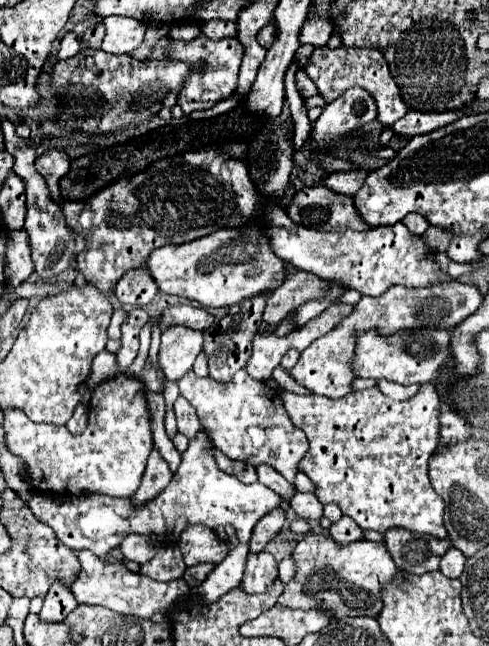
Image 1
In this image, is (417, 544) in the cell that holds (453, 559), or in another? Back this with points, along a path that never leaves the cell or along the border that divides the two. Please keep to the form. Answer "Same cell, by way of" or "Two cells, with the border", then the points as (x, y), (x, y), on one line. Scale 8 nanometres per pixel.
Two cells, with the border (439, 570), (441, 557), (443, 557), (443, 555), (450, 549), (450, 546), (452, 546)

